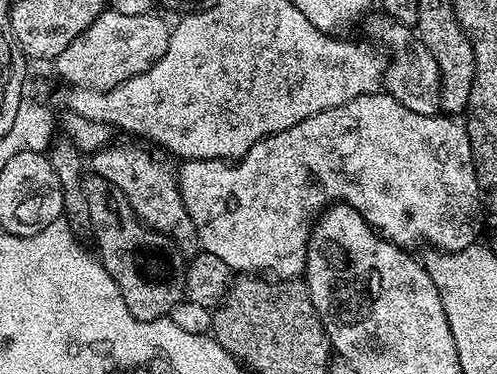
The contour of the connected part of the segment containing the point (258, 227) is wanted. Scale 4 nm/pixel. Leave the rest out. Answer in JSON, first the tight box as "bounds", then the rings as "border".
{"bounds":[177,91,481,281],"border":[[[380,91],[378,93],[366,93],[361,95],[357,99],[353,99],[349,103],[345,103],[341,107],[333,107],[332,109],[326,109],[321,111],[317,115],[313,115],[309,119],[305,119],[301,123],[297,123],[293,127],[289,127],[285,133],[274,133],[268,137],[262,137],[257,143],[253,143],[253,147],[249,147],[249,151],[243,157],[238,158],[234,163],[228,163],[225,161],[183,161],[177,169],[177,180],[179,182],[179,190],[181,191],[181,199],[185,203],[185,211],[189,211],[189,219],[193,219],[193,227],[197,227],[197,235],[199,236],[199,244],[202,252],[212,253],[217,255],[217,259],[221,259],[221,263],[225,263],[236,274],[239,275],[266,275],[271,279],[278,279],[281,281],[289,281],[292,279],[299,279],[304,276],[307,267],[307,244],[311,238],[311,227],[315,224],[320,213],[323,212],[325,206],[328,204],[329,199],[334,199],[339,203],[346,203],[352,205],[367,222],[371,224],[371,228],[376,230],[379,236],[385,238],[387,241],[391,241],[394,245],[400,245],[402,249],[408,251],[414,250],[414,245],[419,245],[422,241],[432,241],[432,246],[438,247],[442,252],[452,253],[453,251],[459,251],[465,247],[476,244],[477,237],[475,237],[475,216],[479,213],[479,193],[481,194],[481,186],[479,181],[475,178],[475,160],[473,159],[473,151],[469,147],[469,135],[467,134],[466,124],[457,122],[458,120],[452,119],[447,115],[436,115],[430,117],[429,115],[417,115],[417,111],[409,111],[409,107],[401,107],[401,103],[397,103],[397,99],[393,99],[391,94],[386,91]]]}

